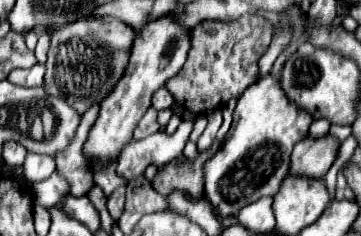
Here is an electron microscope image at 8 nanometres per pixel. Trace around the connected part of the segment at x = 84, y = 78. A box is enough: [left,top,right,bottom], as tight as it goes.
[44,20,134,114]

